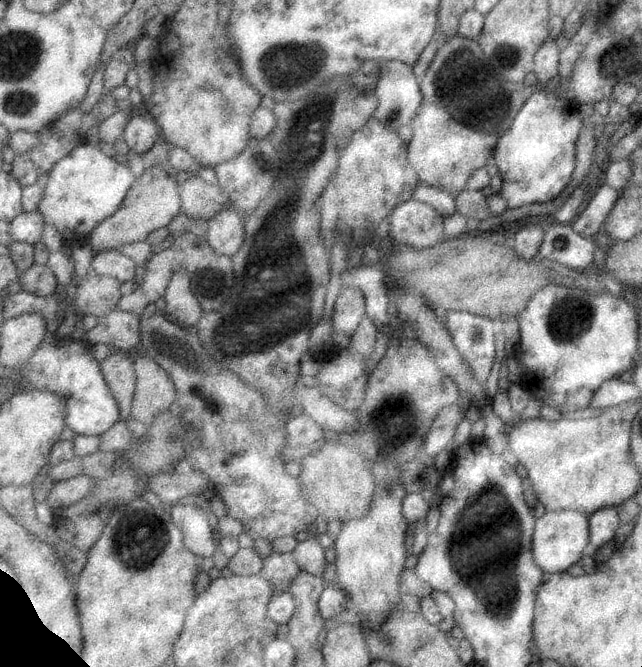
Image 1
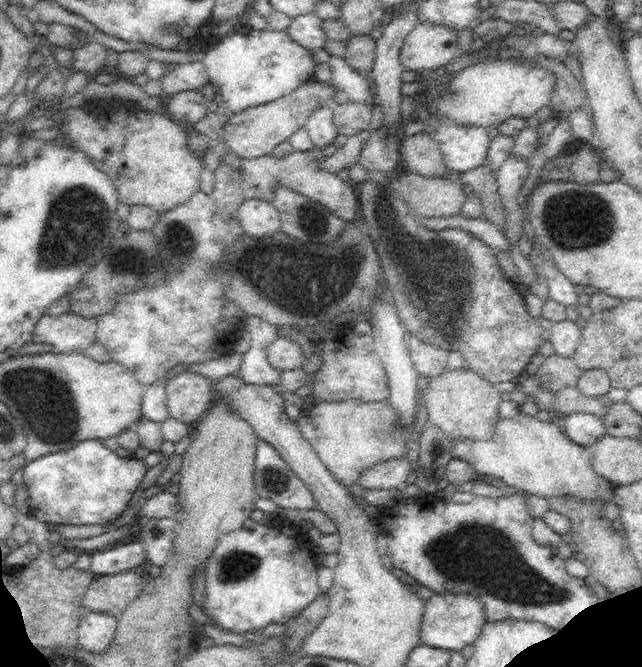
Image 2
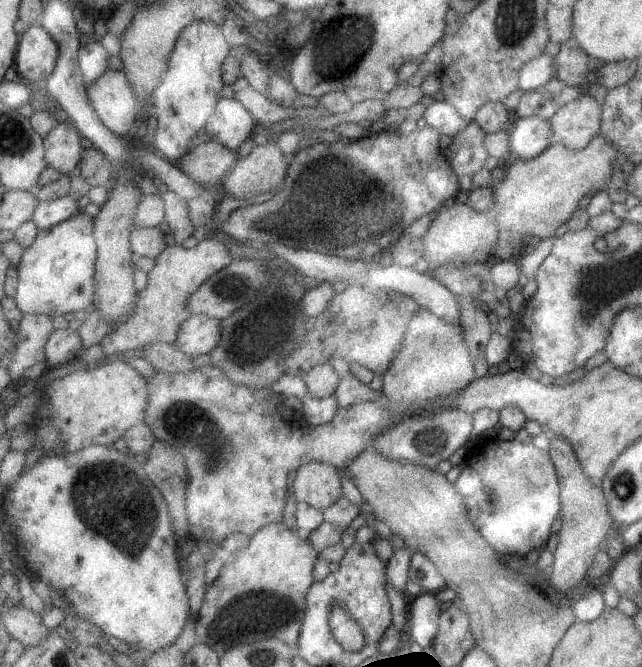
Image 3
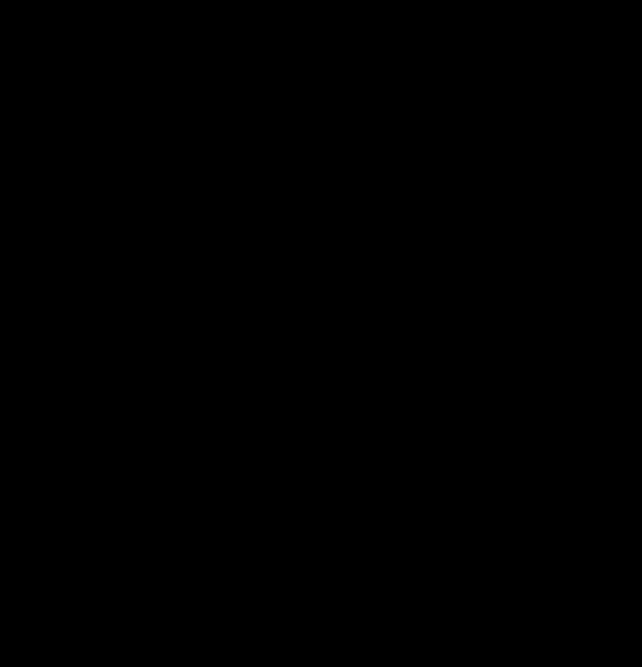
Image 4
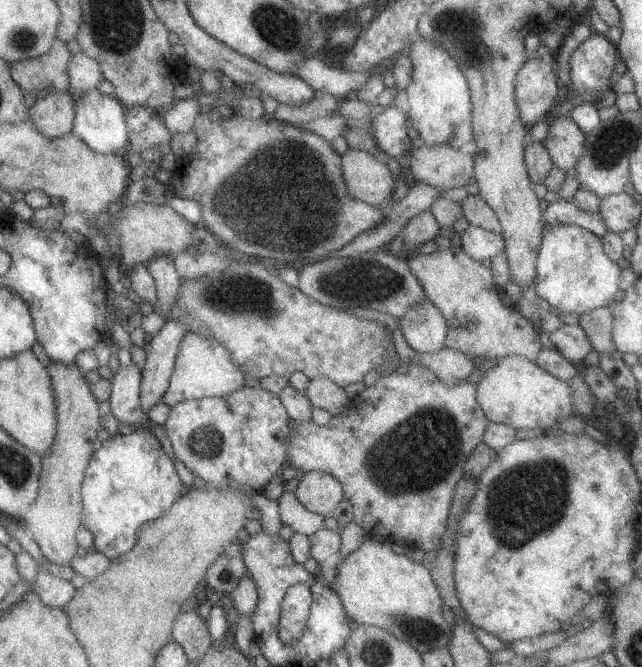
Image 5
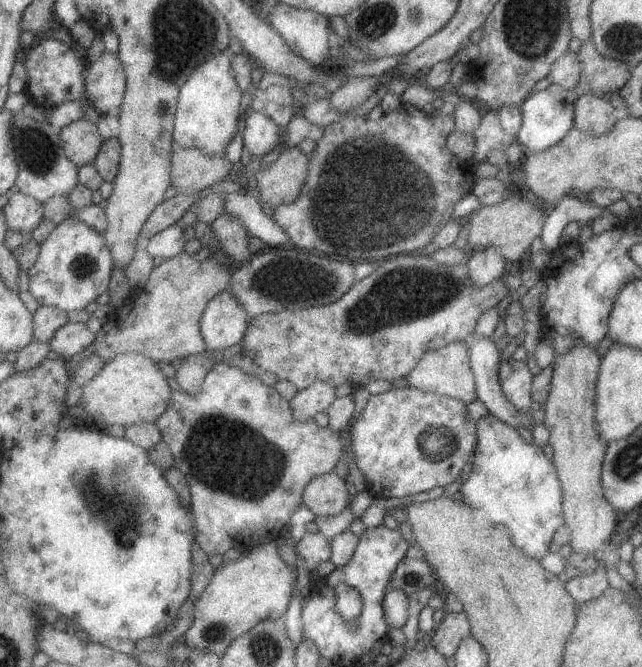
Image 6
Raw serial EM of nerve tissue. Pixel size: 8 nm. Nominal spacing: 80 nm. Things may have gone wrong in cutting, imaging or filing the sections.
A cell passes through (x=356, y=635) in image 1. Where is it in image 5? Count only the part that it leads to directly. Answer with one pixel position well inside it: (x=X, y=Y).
(x=54, y=115)

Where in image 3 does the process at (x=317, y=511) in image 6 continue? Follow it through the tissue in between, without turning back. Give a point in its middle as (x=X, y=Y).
(x=318, y=485)

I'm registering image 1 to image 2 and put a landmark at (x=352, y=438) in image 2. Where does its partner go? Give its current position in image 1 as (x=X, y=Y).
(x=410, y=395)

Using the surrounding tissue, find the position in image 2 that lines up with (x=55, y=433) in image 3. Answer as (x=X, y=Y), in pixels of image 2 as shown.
(x=110, y=143)

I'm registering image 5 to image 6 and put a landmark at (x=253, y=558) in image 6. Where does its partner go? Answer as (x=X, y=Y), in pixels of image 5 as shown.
(x=388, y=558)

